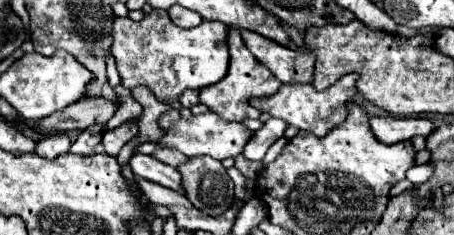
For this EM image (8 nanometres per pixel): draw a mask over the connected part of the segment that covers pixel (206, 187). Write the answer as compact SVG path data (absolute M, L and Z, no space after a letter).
M211 156L191 158L177 168L183 180L183 190L189 202L207 216L221 216L231 206L233 180L227 176L223 164Z

